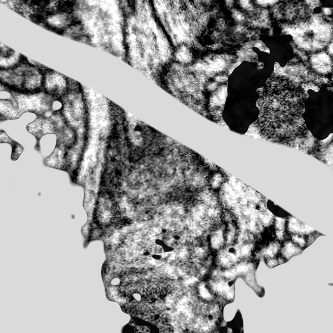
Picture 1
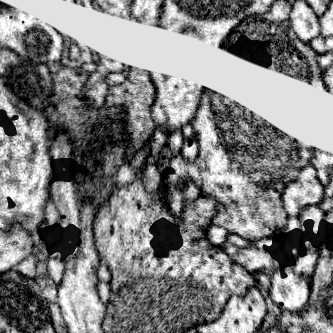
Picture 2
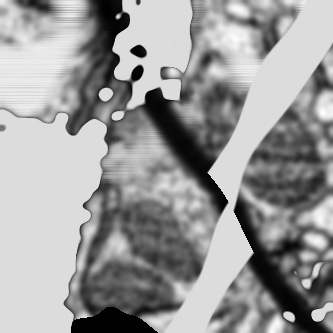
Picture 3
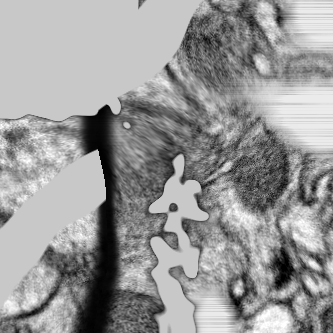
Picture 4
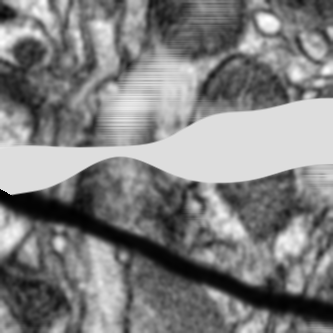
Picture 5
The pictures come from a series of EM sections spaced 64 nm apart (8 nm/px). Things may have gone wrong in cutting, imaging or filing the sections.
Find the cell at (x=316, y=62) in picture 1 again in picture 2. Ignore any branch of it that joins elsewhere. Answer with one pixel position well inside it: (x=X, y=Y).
(x=303, y=21)

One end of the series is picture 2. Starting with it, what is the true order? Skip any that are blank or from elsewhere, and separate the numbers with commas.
2, 5, 3, 4, 1

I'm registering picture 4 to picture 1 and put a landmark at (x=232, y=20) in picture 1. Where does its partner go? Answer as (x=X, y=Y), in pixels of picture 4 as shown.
(x=256, y=71)

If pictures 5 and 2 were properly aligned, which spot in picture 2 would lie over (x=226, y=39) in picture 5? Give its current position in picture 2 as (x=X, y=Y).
(x=241, y=3)

